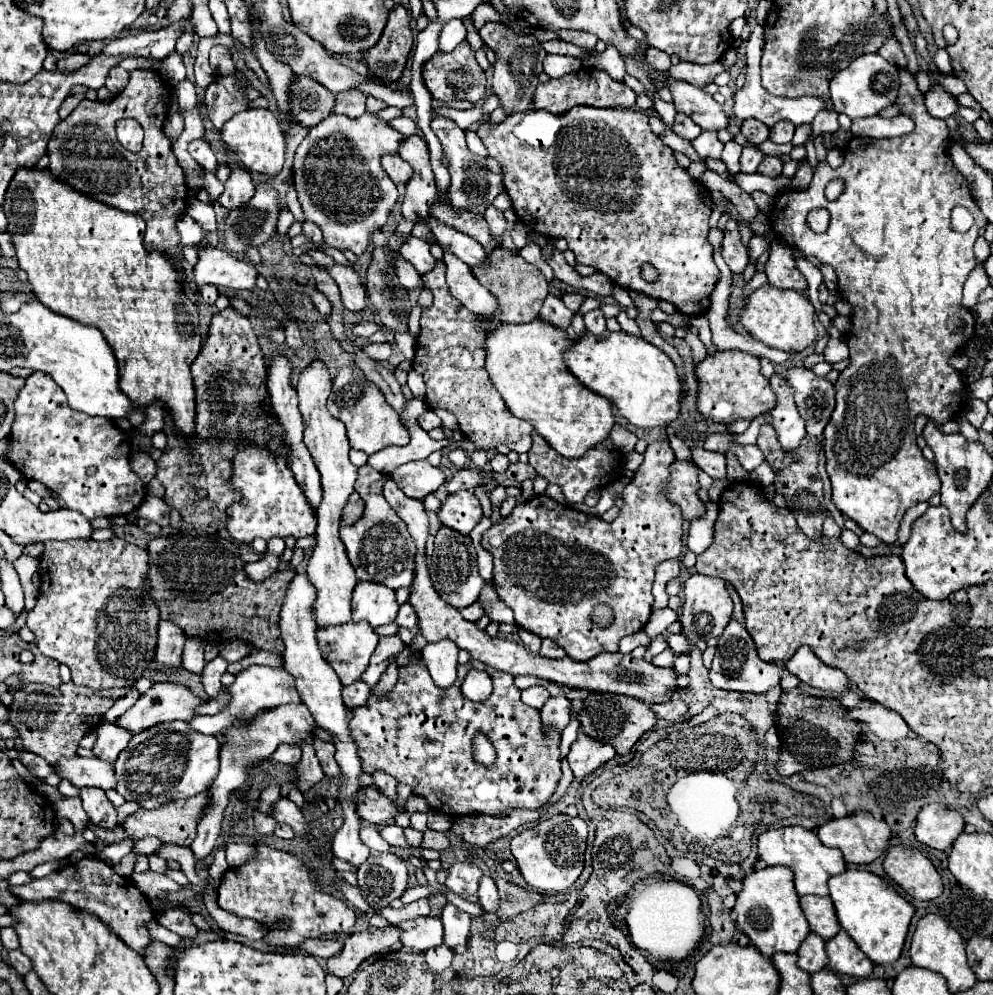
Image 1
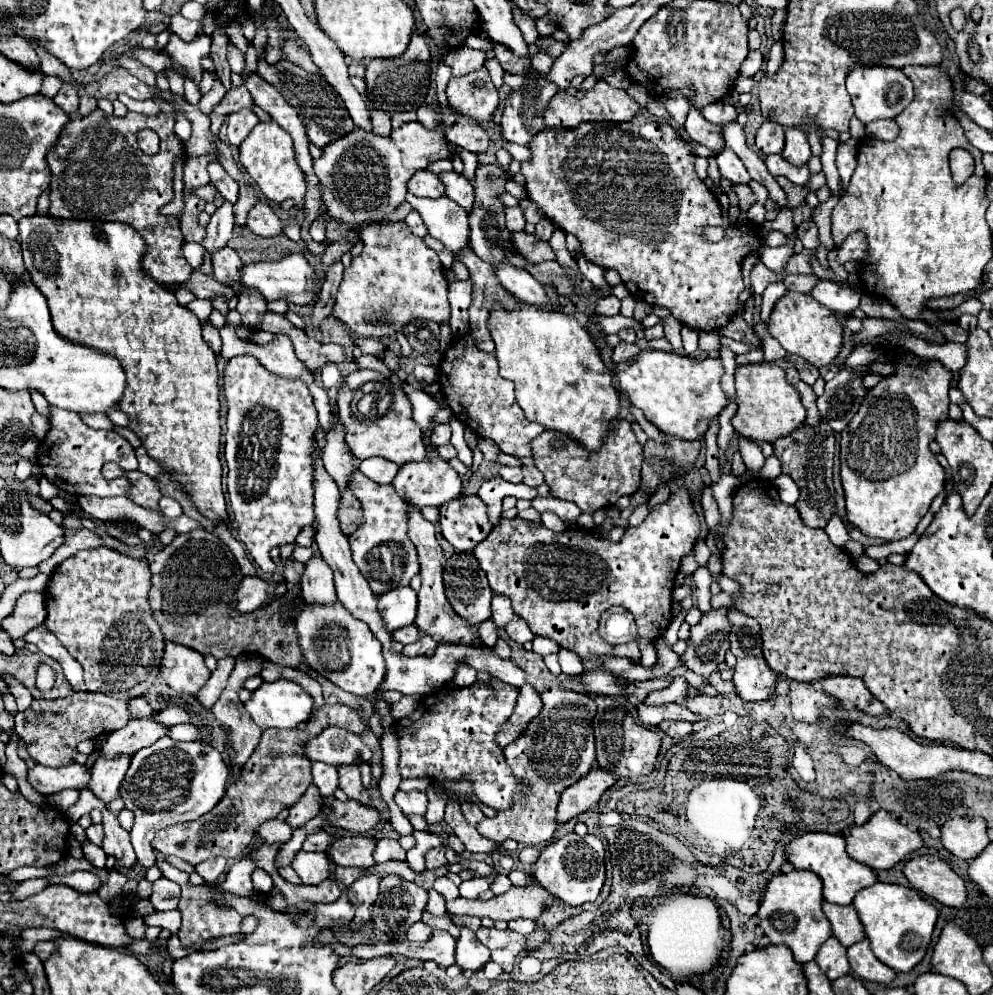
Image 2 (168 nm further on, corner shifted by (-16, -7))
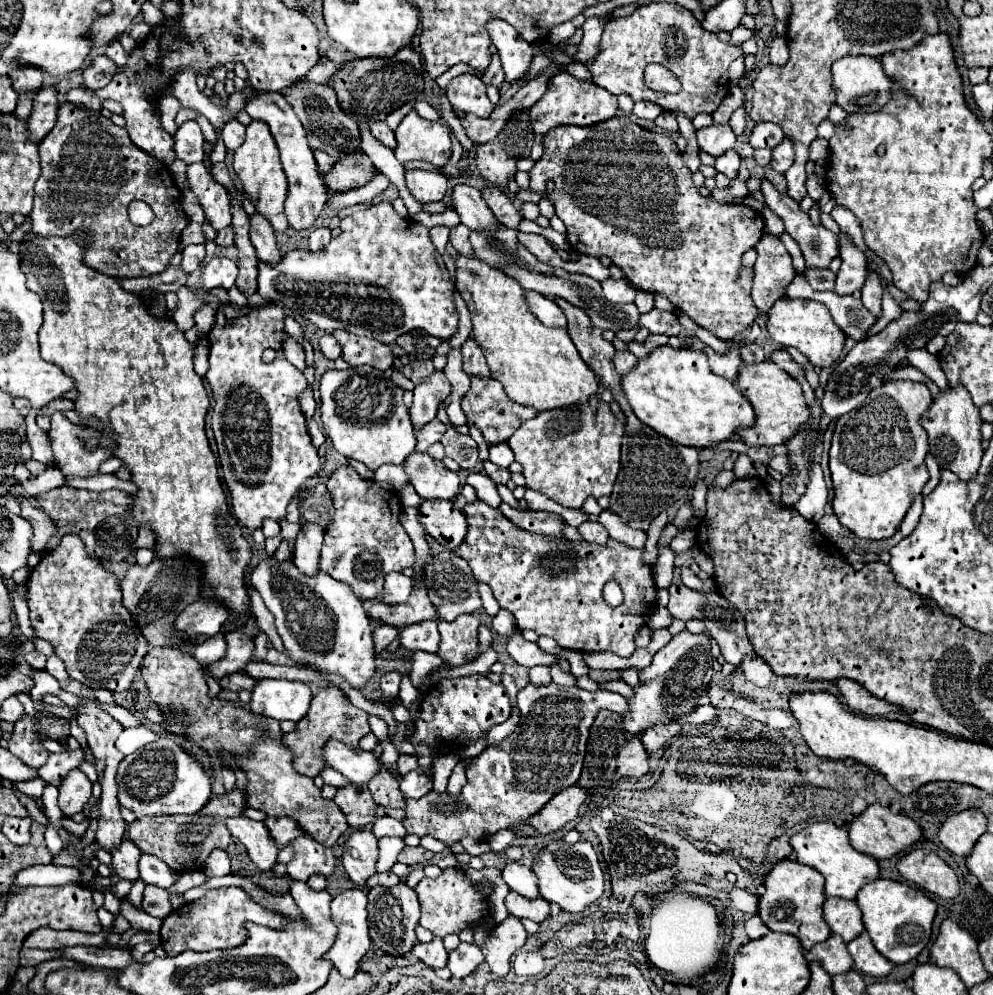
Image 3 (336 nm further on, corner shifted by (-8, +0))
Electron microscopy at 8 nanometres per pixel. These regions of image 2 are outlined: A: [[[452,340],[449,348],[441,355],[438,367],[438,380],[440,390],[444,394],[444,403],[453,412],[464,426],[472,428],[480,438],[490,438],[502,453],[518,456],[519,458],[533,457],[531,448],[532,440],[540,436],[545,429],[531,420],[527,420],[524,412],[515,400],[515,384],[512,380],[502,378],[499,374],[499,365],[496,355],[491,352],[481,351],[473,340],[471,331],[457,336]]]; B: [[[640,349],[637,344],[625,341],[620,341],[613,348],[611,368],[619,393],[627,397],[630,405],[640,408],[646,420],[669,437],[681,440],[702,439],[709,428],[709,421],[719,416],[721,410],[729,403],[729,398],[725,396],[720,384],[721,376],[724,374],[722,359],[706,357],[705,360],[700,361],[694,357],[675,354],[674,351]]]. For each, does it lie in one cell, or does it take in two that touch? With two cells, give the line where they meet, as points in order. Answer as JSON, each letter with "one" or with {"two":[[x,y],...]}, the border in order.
{"A":"one","B":{"two":[[641,350],[624,362],[612,364]]}}

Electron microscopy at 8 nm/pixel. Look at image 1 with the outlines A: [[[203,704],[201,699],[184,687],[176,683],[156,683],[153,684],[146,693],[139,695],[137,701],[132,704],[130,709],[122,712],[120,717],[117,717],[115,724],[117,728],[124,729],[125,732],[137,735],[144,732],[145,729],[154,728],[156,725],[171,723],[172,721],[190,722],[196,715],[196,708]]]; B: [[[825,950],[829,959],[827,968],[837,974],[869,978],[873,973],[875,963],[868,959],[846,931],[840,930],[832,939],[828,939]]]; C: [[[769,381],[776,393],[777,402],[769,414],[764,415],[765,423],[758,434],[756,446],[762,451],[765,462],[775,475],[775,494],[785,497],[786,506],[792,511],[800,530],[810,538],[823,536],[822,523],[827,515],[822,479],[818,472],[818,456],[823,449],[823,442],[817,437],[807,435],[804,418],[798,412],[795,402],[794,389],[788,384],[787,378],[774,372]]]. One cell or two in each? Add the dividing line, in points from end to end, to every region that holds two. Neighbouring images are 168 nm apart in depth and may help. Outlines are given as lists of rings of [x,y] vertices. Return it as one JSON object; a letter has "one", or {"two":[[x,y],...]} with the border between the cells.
{"A":"one","B":"one","C":{"two":[[769,414],[776,438],[784,450],[795,449],[806,435]]}}

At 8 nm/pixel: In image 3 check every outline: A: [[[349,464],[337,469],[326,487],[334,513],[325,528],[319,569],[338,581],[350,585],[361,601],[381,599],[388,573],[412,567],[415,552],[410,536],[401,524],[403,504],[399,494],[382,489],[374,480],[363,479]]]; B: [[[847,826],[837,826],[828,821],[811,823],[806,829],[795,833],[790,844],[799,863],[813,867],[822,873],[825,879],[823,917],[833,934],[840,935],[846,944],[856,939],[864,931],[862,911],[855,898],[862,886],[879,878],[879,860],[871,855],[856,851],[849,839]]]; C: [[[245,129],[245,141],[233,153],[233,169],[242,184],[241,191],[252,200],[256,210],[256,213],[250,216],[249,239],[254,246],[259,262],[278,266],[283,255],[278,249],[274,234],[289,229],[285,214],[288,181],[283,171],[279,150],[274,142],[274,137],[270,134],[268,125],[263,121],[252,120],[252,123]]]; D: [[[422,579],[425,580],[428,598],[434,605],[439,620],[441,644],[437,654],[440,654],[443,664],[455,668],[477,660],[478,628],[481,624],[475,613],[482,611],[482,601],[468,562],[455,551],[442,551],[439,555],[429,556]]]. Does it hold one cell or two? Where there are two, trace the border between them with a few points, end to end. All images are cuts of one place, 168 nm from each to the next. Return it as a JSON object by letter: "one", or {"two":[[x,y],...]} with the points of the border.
{"A":"one","B":{"two":[[826,898],[840,897],[854,900]]},"C":{"two":[[256,212],[261,214],[275,231]]},"D":{"two":[[474,614],[462,613],[453,620],[439,621]]}}

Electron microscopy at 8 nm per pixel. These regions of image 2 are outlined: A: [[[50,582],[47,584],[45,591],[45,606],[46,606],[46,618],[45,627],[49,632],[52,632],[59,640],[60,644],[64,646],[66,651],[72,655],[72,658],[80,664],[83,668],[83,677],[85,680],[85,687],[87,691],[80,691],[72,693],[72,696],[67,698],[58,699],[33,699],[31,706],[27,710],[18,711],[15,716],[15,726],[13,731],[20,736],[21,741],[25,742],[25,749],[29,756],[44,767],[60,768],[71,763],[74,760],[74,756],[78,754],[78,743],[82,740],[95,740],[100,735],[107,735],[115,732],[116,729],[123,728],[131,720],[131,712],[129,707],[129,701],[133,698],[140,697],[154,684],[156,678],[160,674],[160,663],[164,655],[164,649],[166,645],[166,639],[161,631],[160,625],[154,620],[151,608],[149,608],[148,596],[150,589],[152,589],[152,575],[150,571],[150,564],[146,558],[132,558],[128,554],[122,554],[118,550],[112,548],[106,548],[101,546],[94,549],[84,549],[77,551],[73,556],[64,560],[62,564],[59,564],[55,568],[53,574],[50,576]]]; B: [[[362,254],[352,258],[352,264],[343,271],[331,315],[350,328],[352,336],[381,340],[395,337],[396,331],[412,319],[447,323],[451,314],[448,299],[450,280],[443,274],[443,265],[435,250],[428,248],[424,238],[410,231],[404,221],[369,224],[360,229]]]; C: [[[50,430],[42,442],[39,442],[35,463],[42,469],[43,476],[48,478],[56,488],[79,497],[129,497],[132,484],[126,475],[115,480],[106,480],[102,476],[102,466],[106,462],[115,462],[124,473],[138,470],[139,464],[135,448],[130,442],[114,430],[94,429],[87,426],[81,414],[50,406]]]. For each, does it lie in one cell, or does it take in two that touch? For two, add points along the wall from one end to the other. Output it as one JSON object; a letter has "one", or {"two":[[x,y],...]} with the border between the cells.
{"A":{"two":[[87,691],[100,691],[103,694],[128,701]]},"B":"one","C":"one"}

